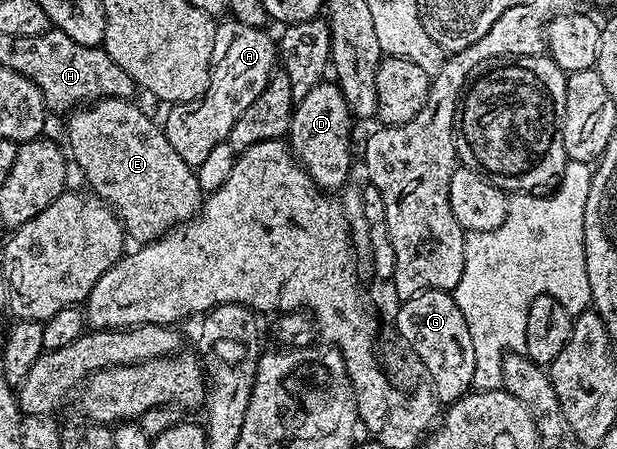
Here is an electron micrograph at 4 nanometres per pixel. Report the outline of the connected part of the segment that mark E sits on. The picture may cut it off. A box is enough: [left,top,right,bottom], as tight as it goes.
[66,96,204,242]

